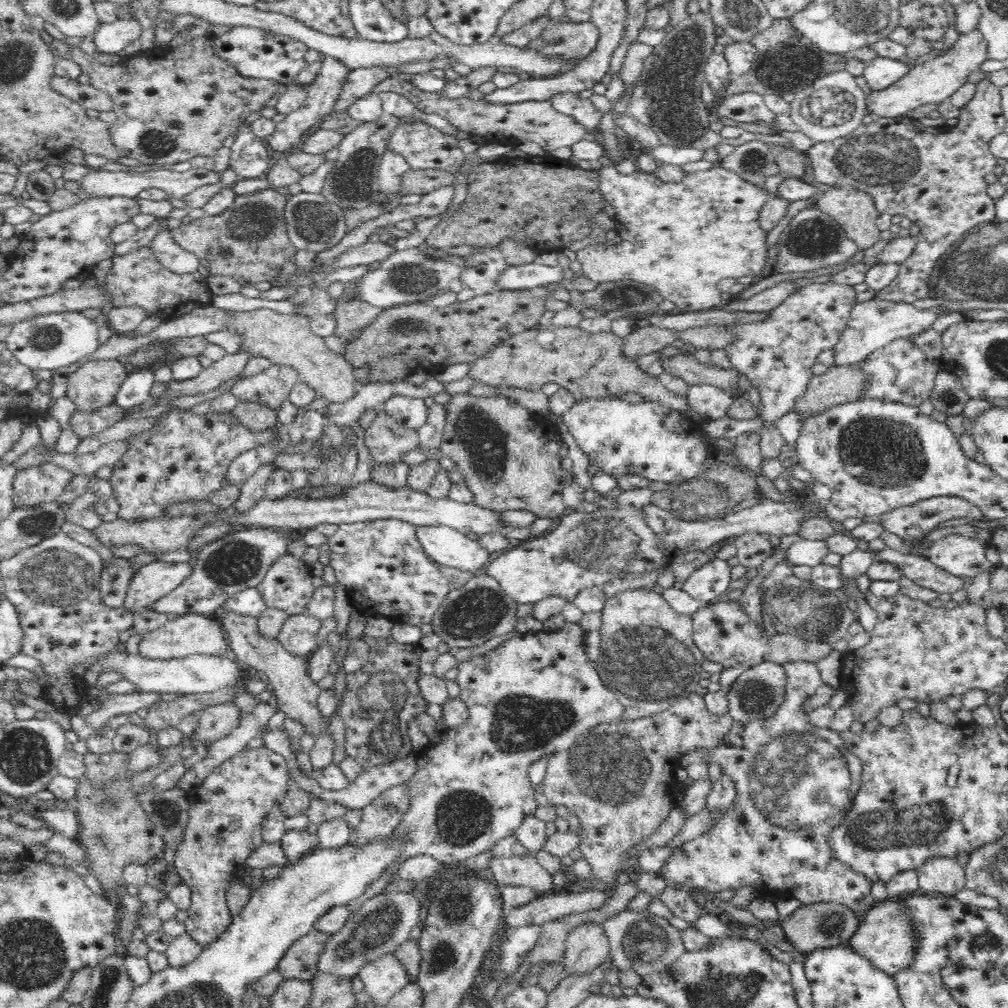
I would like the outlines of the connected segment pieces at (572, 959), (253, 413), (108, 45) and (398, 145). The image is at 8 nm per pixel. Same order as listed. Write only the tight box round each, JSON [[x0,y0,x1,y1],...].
[[562,922,610,976],[233,399,278,433],[88,18,142,54],[387,121,466,173]]

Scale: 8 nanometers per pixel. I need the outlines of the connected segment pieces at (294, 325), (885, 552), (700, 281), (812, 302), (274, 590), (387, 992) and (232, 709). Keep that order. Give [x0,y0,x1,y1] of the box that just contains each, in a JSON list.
[[228,308,358,403],[873,547,971,593],[577,164,770,313],[722,282,856,460],[257,553,315,614],[358,952,410,1006],[182,703,241,746]]

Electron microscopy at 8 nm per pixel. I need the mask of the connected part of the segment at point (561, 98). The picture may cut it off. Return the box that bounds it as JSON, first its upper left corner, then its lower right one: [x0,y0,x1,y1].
[550,94,602,134]

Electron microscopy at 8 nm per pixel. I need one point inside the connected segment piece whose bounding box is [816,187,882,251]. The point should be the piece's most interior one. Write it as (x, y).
(855, 212)

